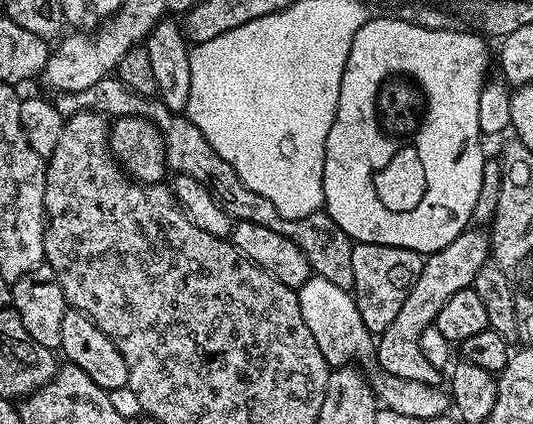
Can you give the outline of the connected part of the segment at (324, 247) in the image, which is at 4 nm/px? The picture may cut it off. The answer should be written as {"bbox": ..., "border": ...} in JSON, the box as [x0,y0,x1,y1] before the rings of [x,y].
{"bbox":[55,75,355,290],"border":[[[110,75],[101,77],[99,83],[91,83],[91,87],[83,87],[81,91],[57,93],[55,104],[65,119],[74,117],[76,113],[90,112],[103,113],[109,119],[138,117],[152,121],[153,126],[161,132],[165,144],[166,166],[174,174],[182,173],[191,175],[191,179],[199,179],[199,183],[207,186],[222,207],[237,221],[259,223],[259,227],[271,227],[271,231],[287,235],[287,239],[291,239],[291,243],[295,243],[299,251],[307,255],[310,270],[316,276],[335,283],[335,287],[352,290],[355,274],[351,271],[351,251],[355,243],[341,230],[339,223],[335,223],[335,219],[331,219],[324,211],[312,213],[303,219],[281,217],[271,199],[263,199],[263,195],[251,191],[251,187],[247,187],[243,179],[239,179],[235,167],[231,167],[231,163],[227,163],[217,154],[215,147],[207,143],[203,131],[199,131],[199,127],[195,127],[195,123],[189,120],[188,116],[171,111],[171,107],[164,105],[157,95],[131,91],[131,87],[127,87],[116,75]]]}

